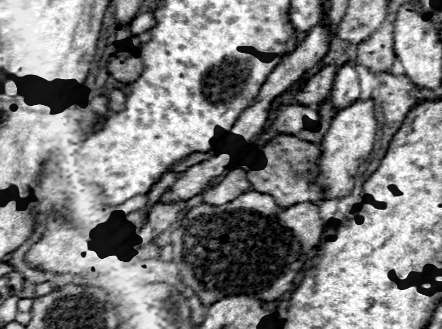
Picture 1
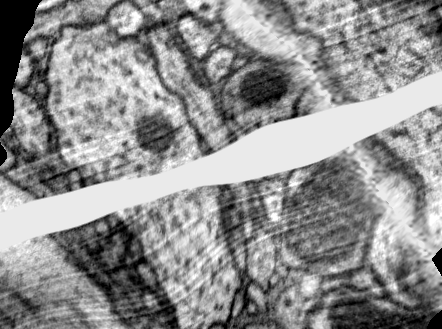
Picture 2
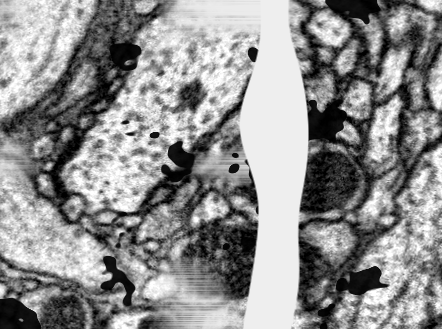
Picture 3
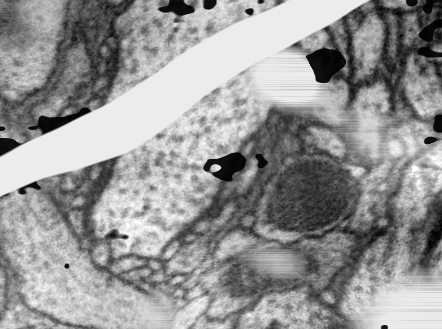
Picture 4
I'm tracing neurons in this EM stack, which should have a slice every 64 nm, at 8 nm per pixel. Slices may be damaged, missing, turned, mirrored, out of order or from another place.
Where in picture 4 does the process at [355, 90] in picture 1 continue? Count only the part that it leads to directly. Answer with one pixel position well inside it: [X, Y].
[368, 45]

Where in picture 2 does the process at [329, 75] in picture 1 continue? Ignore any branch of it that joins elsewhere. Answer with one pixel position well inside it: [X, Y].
[199, 37]

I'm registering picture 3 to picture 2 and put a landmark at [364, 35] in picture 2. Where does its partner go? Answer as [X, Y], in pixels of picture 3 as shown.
[413, 258]

